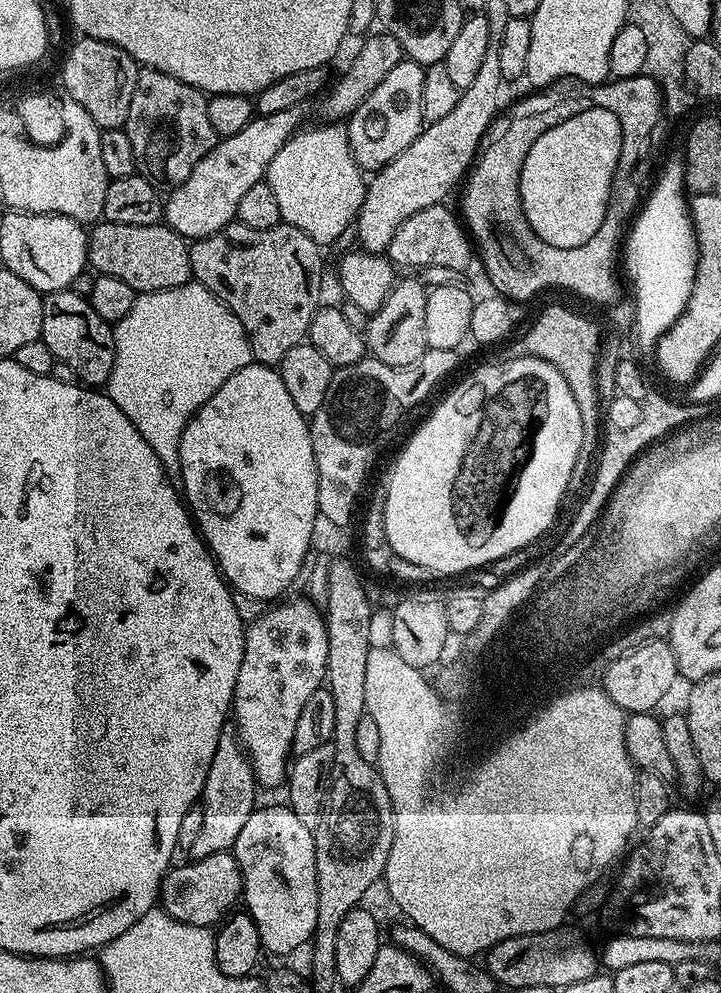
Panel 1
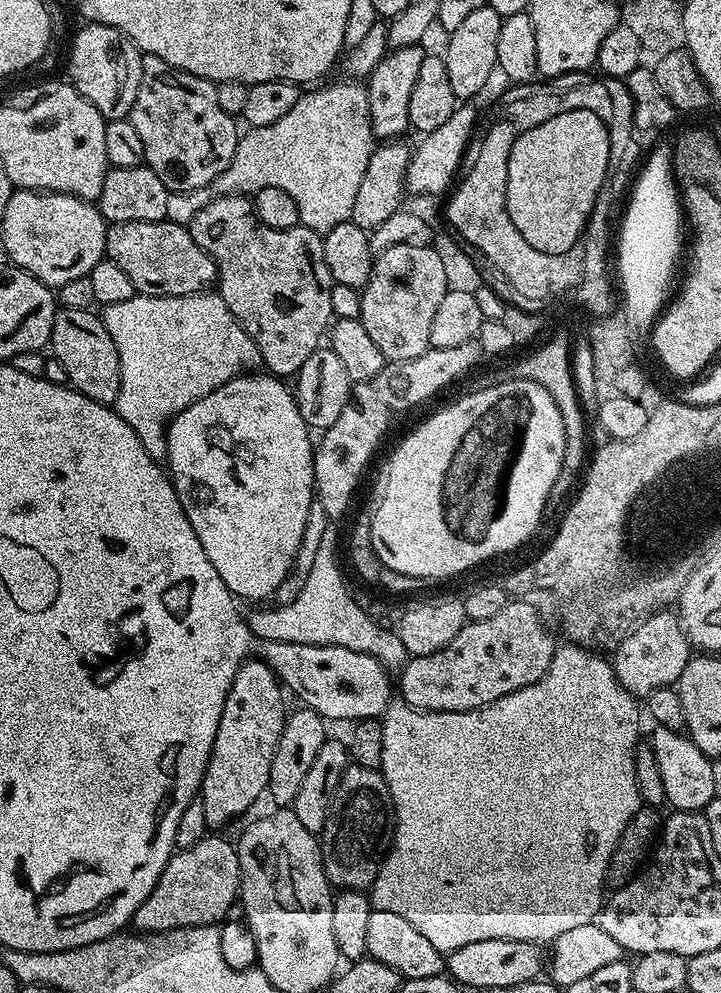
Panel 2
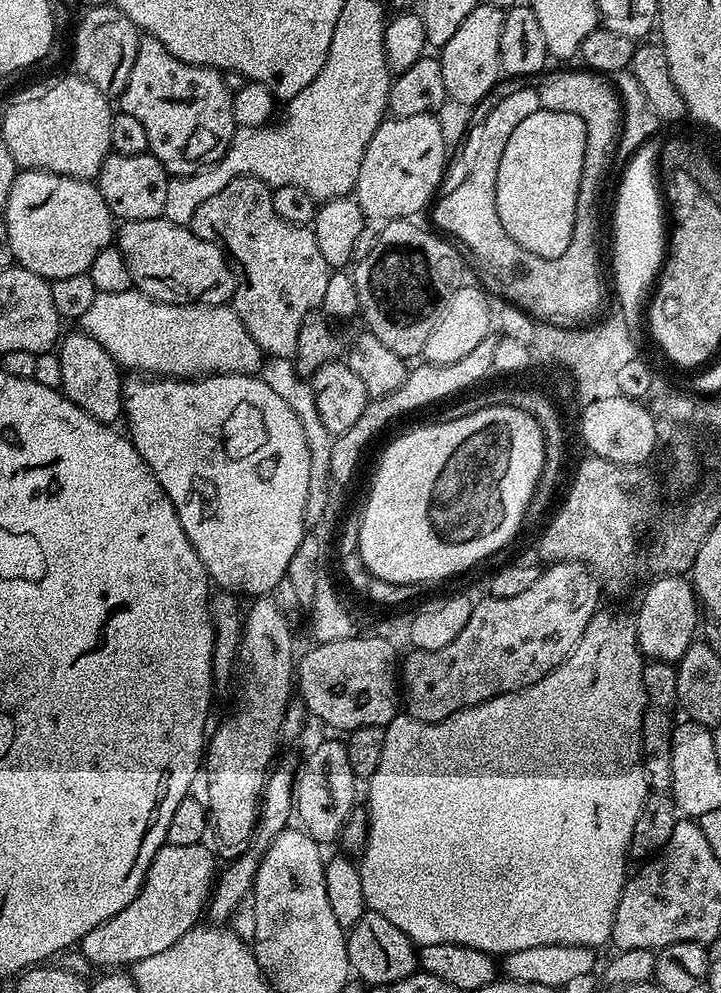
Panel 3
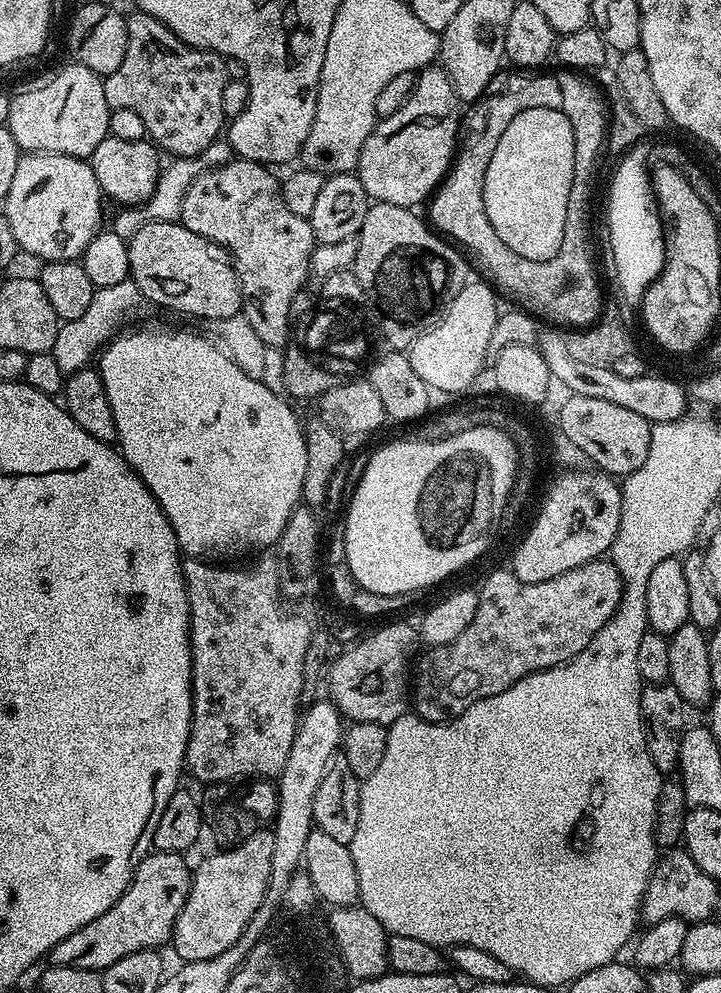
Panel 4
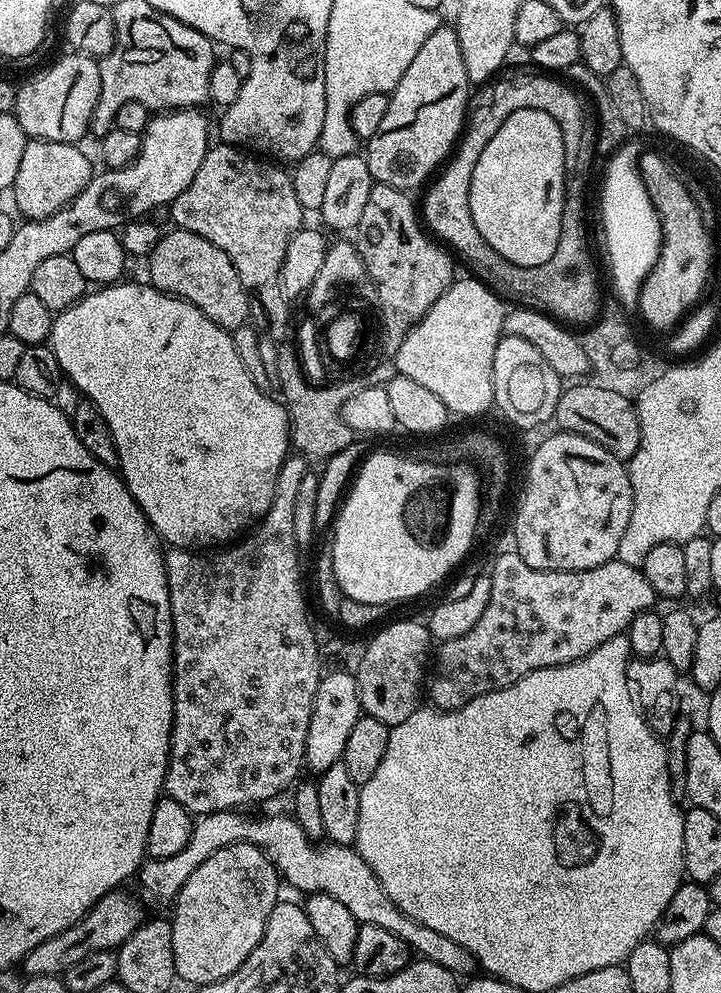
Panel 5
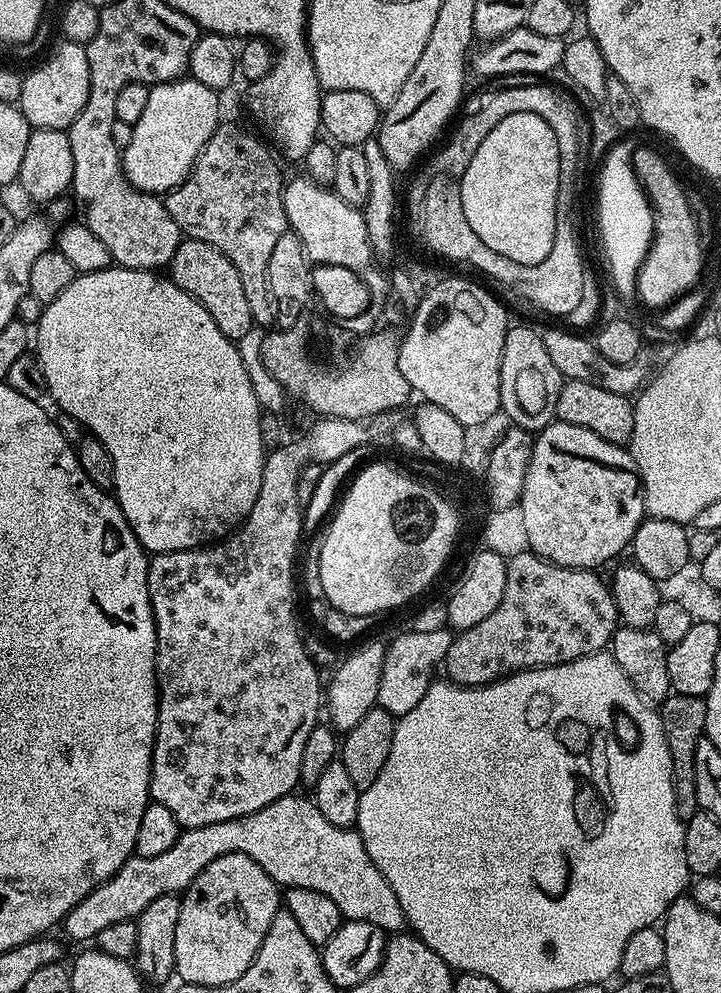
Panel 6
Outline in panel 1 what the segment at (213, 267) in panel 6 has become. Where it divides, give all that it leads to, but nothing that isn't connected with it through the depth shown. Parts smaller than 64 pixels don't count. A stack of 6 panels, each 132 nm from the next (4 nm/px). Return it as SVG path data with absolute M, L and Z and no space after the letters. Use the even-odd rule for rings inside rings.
M100 222L88 232L88 263L93 273L119 278L138 294L170 290L193 279L189 247L189 241L163 222L150 226Z

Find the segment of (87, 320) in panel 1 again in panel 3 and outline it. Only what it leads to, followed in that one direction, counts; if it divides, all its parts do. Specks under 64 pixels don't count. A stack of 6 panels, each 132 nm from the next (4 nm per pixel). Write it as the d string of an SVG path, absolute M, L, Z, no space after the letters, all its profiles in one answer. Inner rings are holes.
M75 330L59 341L60 348L60 384L70 402L77 404L90 418L103 424L115 425L124 411L124 390L122 387L121 365L107 352L94 337L83 330Z

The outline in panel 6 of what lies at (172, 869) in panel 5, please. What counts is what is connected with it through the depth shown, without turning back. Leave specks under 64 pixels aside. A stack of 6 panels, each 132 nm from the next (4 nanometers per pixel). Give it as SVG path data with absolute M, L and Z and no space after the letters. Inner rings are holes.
M296 795L278 798L270 802L270 806L242 818L181 831L178 842L155 858L133 854L109 880L86 894L74 910L64 915L62 929L72 940L95 941L106 926L114 926L114 922L135 921L154 898L183 893L194 878L214 862L214 858L246 854L254 858L254 862L258 862L278 886L318 890L318 894L326 894L326 898L338 906L344 920L370 922L385 934L403 933L406 921L402 906L390 890L390 882L386 882L370 854L366 854L359 832L326 822L322 810L318 810L307 795Z

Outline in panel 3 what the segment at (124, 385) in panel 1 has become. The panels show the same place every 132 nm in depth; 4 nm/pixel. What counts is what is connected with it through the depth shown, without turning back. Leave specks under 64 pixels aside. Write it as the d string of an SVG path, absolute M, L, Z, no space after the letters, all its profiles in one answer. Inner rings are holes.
M135 290L118 294L97 292L94 302L86 314L82 314L78 324L88 335L102 342L117 364L125 369L137 368L140 374L155 374L160 378L203 378L213 374L250 376L259 373L266 363L265 353L261 352L254 338L250 338L246 326L242 326L231 306L164 304Z

